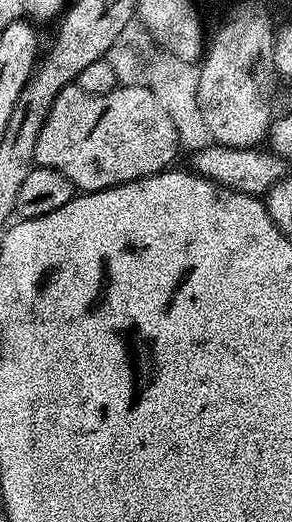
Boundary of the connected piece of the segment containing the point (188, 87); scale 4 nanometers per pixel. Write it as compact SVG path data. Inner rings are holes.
M132 17L125 23L124 29L121 29L121 33L114 38L114 43L104 55L104 59L112 67L119 85L142 86L154 94L161 103L162 110L173 119L183 151L191 154L211 144L212 135L207 129L206 122L203 121L201 107L198 106L200 66L183 62L174 54L159 50L140 17Z

